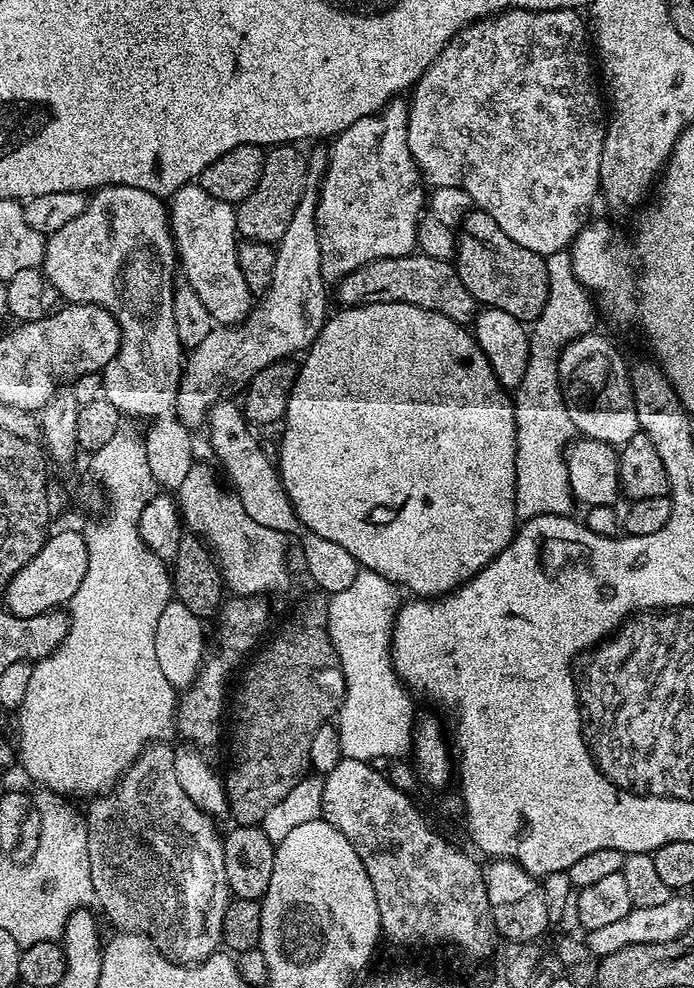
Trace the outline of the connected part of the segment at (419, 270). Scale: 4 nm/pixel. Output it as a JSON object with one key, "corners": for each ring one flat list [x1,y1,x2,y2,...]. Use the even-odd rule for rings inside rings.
{"corners":[[421,254,369,260,361,268,355,268,350,274,346,274,335,285,334,296,346,308,378,302,402,302,410,306,422,306,426,310,446,314,446,318,465,326,475,321,478,311,478,301,472,297,470,290,466,290,466,286,462,286,455,263]]}

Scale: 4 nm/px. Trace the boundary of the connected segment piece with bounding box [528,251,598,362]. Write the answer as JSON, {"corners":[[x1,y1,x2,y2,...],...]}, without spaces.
{"corners":[[567,251,547,257,548,297,542,314,531,325,528,341,536,360,555,361,564,347,574,339,591,333,597,326,598,308,587,288,582,287,574,274,572,257]]}

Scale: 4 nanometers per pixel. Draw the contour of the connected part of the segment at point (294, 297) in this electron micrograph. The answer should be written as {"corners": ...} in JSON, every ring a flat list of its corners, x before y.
{"corners":[[320,146,306,156,308,176,304,180,304,193,298,202,298,210,294,210,294,218,290,218,290,226,286,226,286,234,282,234,280,243,275,245,276,261,274,262,273,281,264,296,255,301,254,307,248,316,238,324,231,326,216,326,212,332,206,335,196,348,187,353,182,364,180,377,180,389,178,390,176,408,177,418,185,427,196,430,203,425,208,418,209,408,225,395,224,388,231,384,246,386,266,366,270,366,279,360,287,360,303,353,318,338,325,320,330,315,328,308,328,296,330,300,330,288,322,278,322,258,318,246,318,226,316,225,316,197,321,180,324,179,324,171,328,168,327,151]]}

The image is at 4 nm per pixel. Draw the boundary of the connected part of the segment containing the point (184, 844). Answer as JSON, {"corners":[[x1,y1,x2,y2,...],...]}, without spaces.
{"corners":[[157,742,154,744,149,744,140,751,139,756,136,757,136,761,132,763,131,766,125,770,124,775,120,777,119,780,116,781,115,784,112,785,111,789,93,799,91,801,92,804,88,808,86,808,86,819,88,822,88,853,90,854,90,874,86,877,87,883,92,885,92,889,96,892,95,903,97,905,101,904,104,907,104,912,108,915,108,920,110,923,116,927,116,930,123,930,126,932,137,932,138,934,142,934,146,938,150,938,150,942,154,942,154,946,158,946,158,950,162,955,166,958,170,958,175,964,201,964,203,960,206,958,210,958,215,954,222,944,222,918,226,914,226,906,228,905,230,899,230,893,228,890,228,883,226,882,226,862,224,861,224,841,222,839,221,833,216,833,216,828,214,825,213,817,204,813,203,810,199,809,198,806,194,804,190,800,189,795,186,794,184,790,182,790,181,783,178,782,177,775,174,774,174,752,171,747,168,746,167,743]]}

